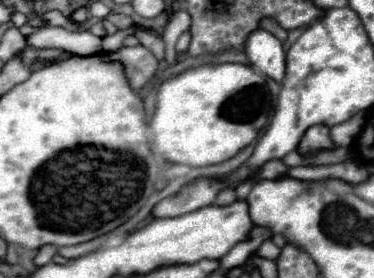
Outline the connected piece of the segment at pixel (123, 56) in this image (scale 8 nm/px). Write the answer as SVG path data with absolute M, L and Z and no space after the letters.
M145 46L121 48L119 52L109 52L105 54L105 60L119 60L125 66L125 74L133 90L141 90L157 74L159 68L157 58Z

